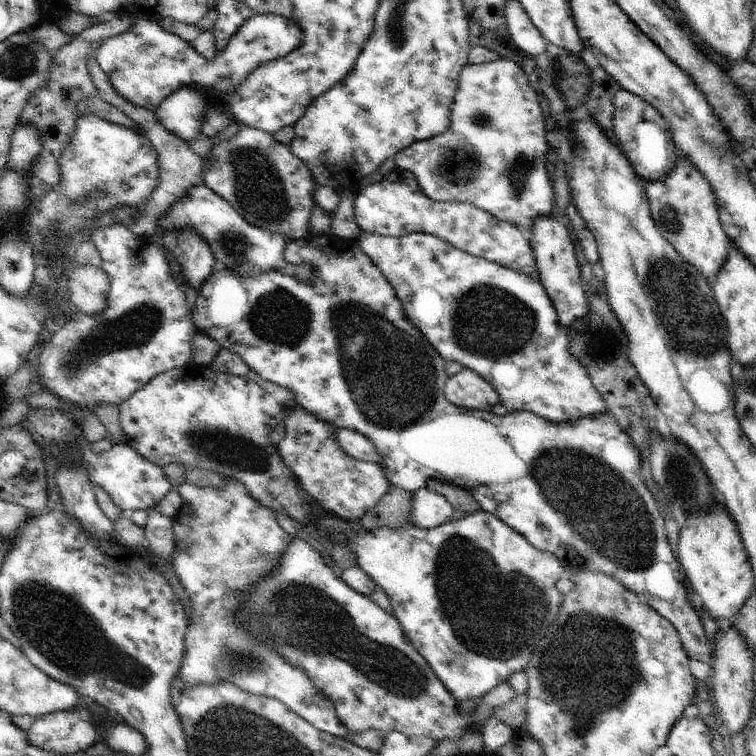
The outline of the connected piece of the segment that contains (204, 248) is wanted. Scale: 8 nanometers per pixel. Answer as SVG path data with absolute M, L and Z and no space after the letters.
M194 230L180 231L177 239L174 258L180 265L186 282L198 292L202 283L212 274L217 260L208 244L198 234L194 234Z

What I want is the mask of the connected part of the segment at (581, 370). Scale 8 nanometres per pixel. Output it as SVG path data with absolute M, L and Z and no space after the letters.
M362 230L358 246L394 288L409 321L447 362L460 362L476 370L499 394L508 412L534 412L548 422L576 422L578 418L607 413L606 402L596 390L588 370L570 352L570 337L562 326L544 285L531 275L520 274L498 263L464 252L430 233L400 237L367 234Z

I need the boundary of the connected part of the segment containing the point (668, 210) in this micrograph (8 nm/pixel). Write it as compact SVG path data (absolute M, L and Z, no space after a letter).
M682 158L666 178L650 181L646 192L658 232L678 250L686 262L698 268L705 282L708 279L713 281L728 258L730 240L718 220L718 206L708 180L698 170L694 170L688 160Z

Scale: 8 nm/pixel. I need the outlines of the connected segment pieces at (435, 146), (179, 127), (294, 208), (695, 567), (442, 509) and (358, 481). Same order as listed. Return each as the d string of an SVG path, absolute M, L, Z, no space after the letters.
M500 57L485 63L466 63L458 77L452 106L450 126L446 132L426 141L413 142L396 154L395 164L416 177L428 198L438 202L469 202L500 220L510 222L524 231L527 239L532 234L534 218L556 213L554 188L546 174L546 114L540 106L538 94L526 80L526 74L516 62Z
M184 86L182 90L166 98L153 113L162 128L190 142L201 136L200 128L206 110L208 94Z
M252 126L240 130L226 141L215 141L209 157L204 158L204 185L222 196L246 222L264 228L271 234L286 234L292 241L309 232L310 216L317 191L314 177L306 165L292 154L289 145L276 141L272 134Z
M712 508L708 514L688 516L679 533L678 560L688 577L694 592L702 598L702 604L714 620L733 620L744 602L754 592L754 570L748 562L746 550L738 526L728 512Z
M427 487L412 493L409 524L416 528L438 528L452 522L454 507L434 490Z
M300 405L287 410L284 406L285 435L277 446L282 462L290 468L302 490L312 500L322 506L332 516L346 520L359 521L369 510L377 506L381 498L390 490L390 482L385 478L378 463L361 461L346 454L336 442L336 428L314 418Z

